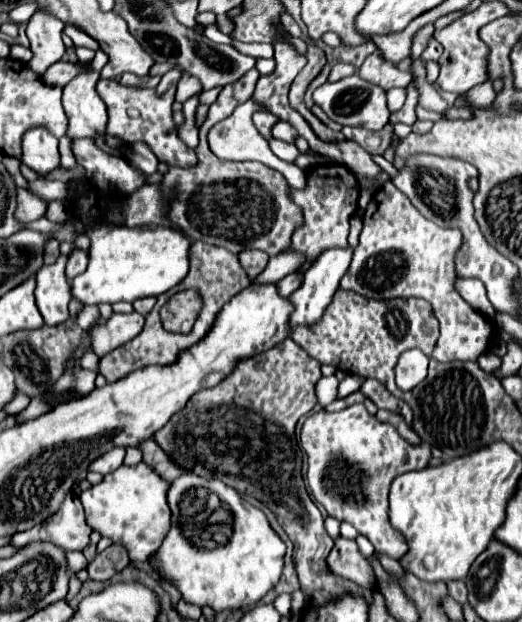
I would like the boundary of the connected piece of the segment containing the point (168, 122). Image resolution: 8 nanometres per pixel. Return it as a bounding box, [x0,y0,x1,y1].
[96,66,196,166]

